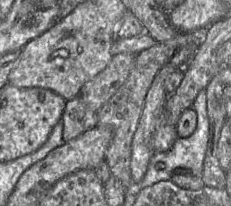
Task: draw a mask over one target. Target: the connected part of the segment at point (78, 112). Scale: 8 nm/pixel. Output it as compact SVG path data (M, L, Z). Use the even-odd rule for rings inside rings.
M77 96L67 101L61 120L63 140L68 142L94 129L98 125L98 112L92 111L81 97Z

